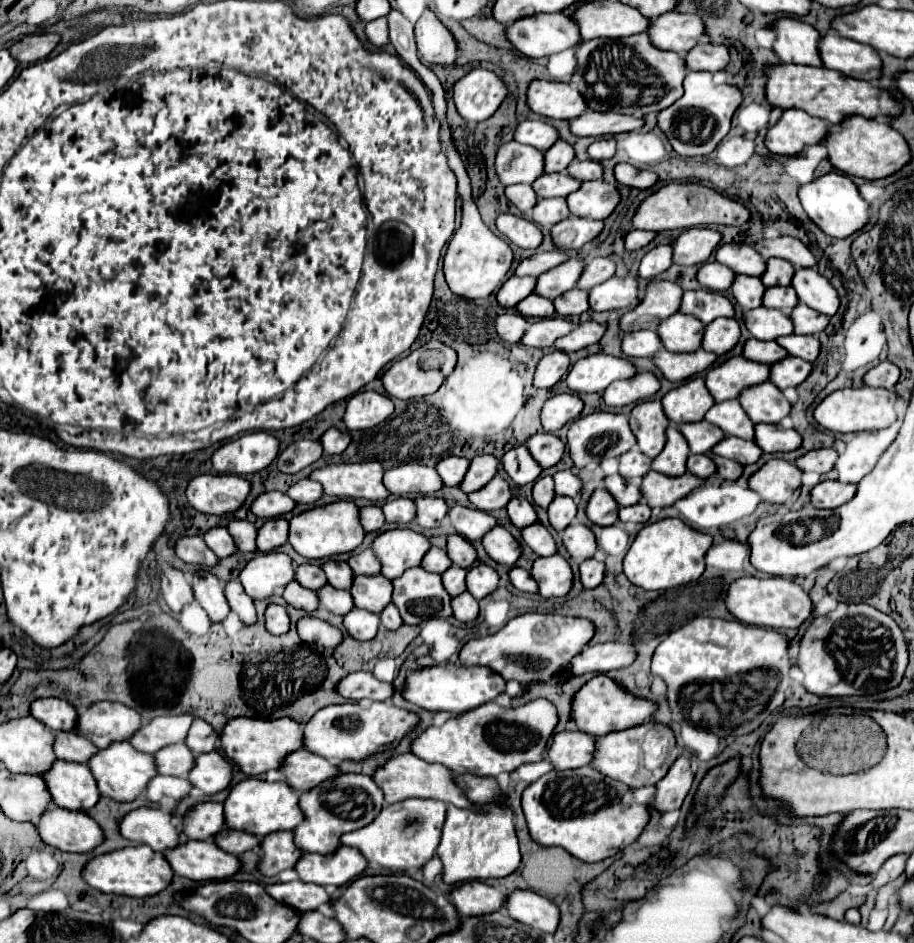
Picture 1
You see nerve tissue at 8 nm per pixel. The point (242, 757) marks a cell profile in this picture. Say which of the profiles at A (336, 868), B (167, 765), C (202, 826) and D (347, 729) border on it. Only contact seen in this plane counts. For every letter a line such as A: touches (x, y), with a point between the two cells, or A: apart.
A: apart
B: apart
C: apart
D: touches (302, 738)

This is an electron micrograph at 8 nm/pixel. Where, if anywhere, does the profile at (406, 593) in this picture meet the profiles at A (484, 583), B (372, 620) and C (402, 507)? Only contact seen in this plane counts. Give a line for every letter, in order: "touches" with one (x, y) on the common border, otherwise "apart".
A: apart
B: apart
C: apart

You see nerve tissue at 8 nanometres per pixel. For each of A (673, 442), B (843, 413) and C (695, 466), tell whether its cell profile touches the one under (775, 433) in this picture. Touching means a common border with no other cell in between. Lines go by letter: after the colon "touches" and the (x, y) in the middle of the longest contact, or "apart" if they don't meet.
A: apart
B: apart
C: apart

